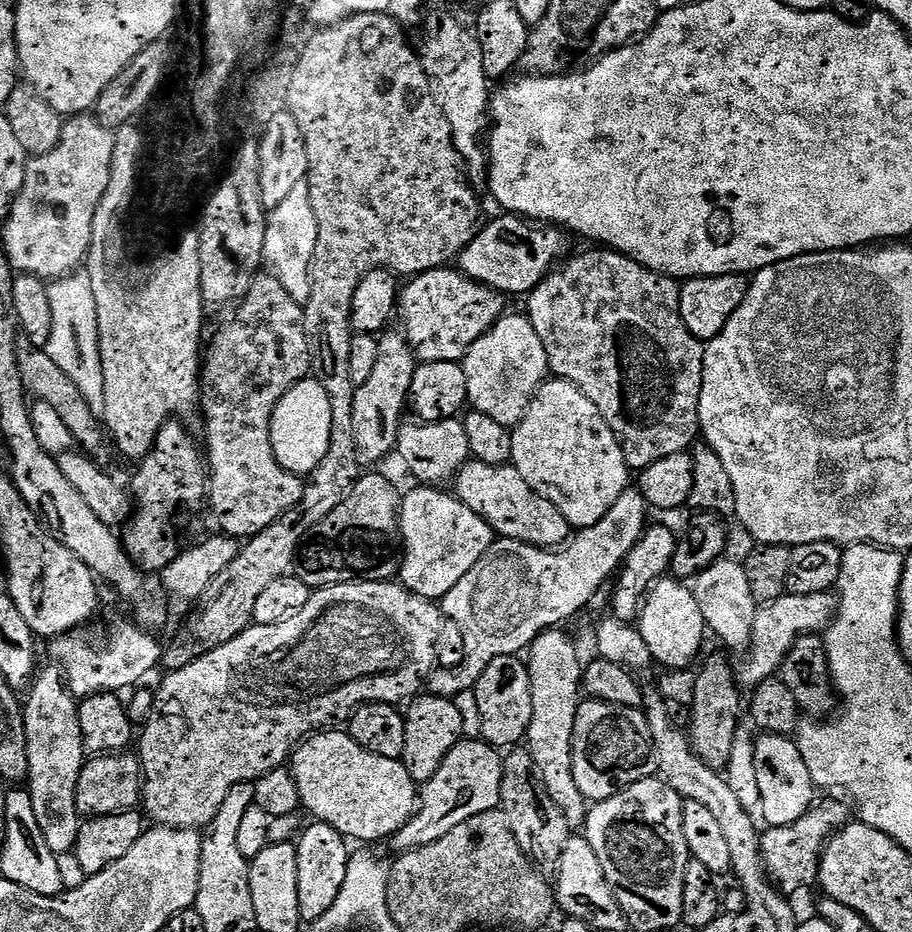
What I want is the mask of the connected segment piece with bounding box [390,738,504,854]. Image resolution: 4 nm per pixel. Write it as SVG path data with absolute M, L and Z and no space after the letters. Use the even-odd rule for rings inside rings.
M461 738L454 750L442 758L442 766L438 766L434 778L419 789L416 812L410 822L391 836L393 853L413 852L416 848L430 846L430 842L438 842L442 834L450 834L458 822L499 808L503 769L504 756L483 738Z

